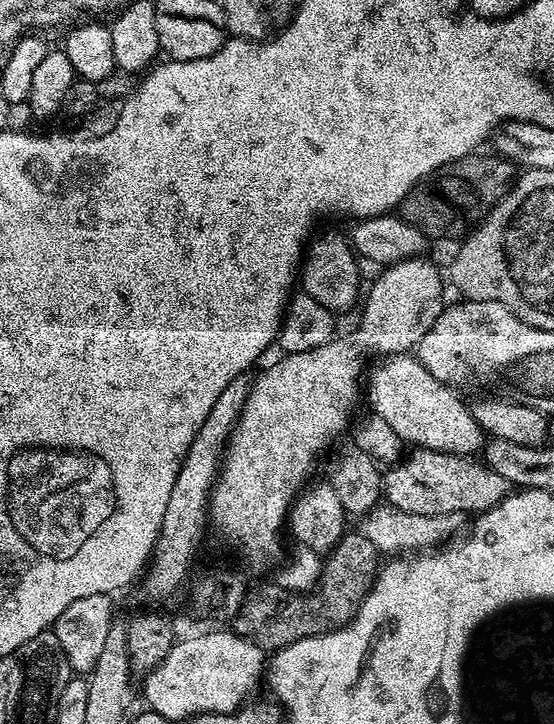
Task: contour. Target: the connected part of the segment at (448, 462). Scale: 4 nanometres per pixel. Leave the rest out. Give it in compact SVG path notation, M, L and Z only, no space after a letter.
M417 447L409 452L412 453L409 456L407 453L403 459L391 465L382 476L383 499L393 508L406 510L406 514L479 514L498 506L498 502L510 495L506 478L502 478L502 474L494 474L487 464L472 456L455 456L449 452Z

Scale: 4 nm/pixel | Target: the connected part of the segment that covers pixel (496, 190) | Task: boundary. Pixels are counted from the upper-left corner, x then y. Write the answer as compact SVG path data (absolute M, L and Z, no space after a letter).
M496 154L480 155L463 156L452 164L445 164L431 176L425 176L412 187L411 192L405 194L398 208L399 215L433 241L467 236L474 225L507 195L514 182L511 161Z

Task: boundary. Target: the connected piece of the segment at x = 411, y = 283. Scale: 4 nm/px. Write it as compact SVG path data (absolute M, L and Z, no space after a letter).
M413 258L398 261L396 264L385 267L384 273L378 277L377 280L373 281L370 284L370 287L367 289L368 292L368 301L364 304L364 321L360 324L360 340L369 348L372 352L384 352L383 354L408 354L413 351L420 343L422 338L426 335L427 332L434 326L434 322L440 316L441 312L445 311L446 304L444 304L444 284L446 288L446 280L440 277L440 272L431 264L430 261L426 260L427 258Z

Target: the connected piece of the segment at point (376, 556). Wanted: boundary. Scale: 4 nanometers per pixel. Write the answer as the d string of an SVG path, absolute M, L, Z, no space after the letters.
M359 530L345 531L336 549L327 553L323 561L318 591L315 594L291 592L284 599L274 602L272 628L260 628L260 640L264 640L264 650L279 650L299 640L305 640L311 636L324 636L328 632L337 632L339 628L345 628L356 617L360 603L368 597L368 592L372 588L372 583L376 581L381 567L382 554L376 549L374 542L370 542L370 538L366 538Z

